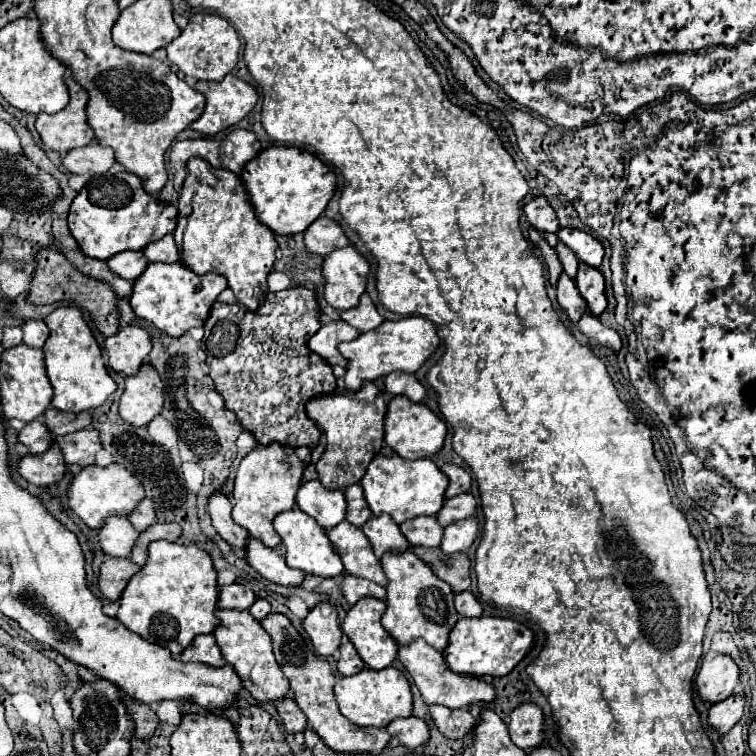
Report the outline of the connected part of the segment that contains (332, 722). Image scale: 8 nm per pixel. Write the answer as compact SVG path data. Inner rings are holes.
M271 613L271 615L267 615L267 619L261 621L261 625L273 639L273 653L277 657L277 663L279 663L283 675L291 683L295 703L301 707L301 711L305 713L305 717L309 721L309 727L315 729L315 733L325 741L325 745L335 749L337 753L379 755L389 745L391 735L385 729L355 727L353 723L347 723L347 719L343 719L343 715L335 703L335 695L333 695L335 675L331 671L331 665L325 659L315 657L315 653L311 653L311 649L307 649L307 643L301 641L301 635L297 633L297 629L291 625L291 621L285 615Z

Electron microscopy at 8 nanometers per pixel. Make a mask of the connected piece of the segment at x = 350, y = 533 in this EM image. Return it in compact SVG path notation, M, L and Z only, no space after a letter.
M341 521L337 527L327 531L327 535L341 555L341 561L349 575L369 579L381 587L387 587L389 581L381 569L381 563L373 555L371 543L365 539L361 529L357 529L349 521Z

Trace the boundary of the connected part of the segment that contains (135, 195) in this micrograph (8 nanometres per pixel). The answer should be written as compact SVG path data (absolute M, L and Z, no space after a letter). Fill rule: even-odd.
M127 171L93 177L77 193L69 213L69 229L77 239L81 251L89 257L103 261L109 259L111 255L131 249L143 251L147 259L153 263L177 263L179 261L177 245L173 241L173 235L167 235L173 233L175 227L177 227L177 207L171 203L161 203L159 199L149 195L143 189L143 181Z

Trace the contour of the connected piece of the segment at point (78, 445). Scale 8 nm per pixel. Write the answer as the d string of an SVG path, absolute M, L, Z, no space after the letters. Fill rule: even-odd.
M97 429L75 431L65 437L55 437L55 443L61 447L65 461L77 463L81 467L95 463L95 453L101 449L101 439Z

